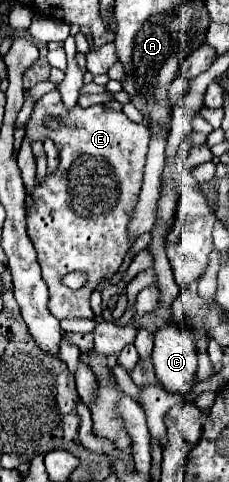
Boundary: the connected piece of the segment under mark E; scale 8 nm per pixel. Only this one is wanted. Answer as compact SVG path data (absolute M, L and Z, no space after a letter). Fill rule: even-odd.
M51 91L37 101L33 115L27 123L27 135L29 141L51 137L55 143L63 143L57 171L47 173L45 181L37 183L35 193L27 195L27 235L37 251L37 259L43 269L43 279L49 287L49 309L57 319L93 319L95 315L89 307L89 295L95 291L95 287L101 283L105 275L115 273L121 267L125 253L131 247L125 231L143 183L143 165L147 157L149 131L145 125L129 121L121 111L113 111L103 105L93 105L87 109L75 105L69 111L61 101L59 91ZM45 119L59 119L61 127L49 129L45 125ZM71 271L81 271L87 277L81 289L69 289L61 283L61 277Z

